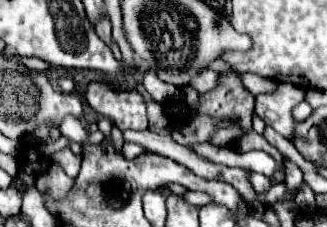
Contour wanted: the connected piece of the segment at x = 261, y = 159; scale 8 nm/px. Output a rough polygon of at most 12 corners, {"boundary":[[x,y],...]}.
{"boundary":[[243,152],[245,168],[273,176],[285,172],[267,152]]}

